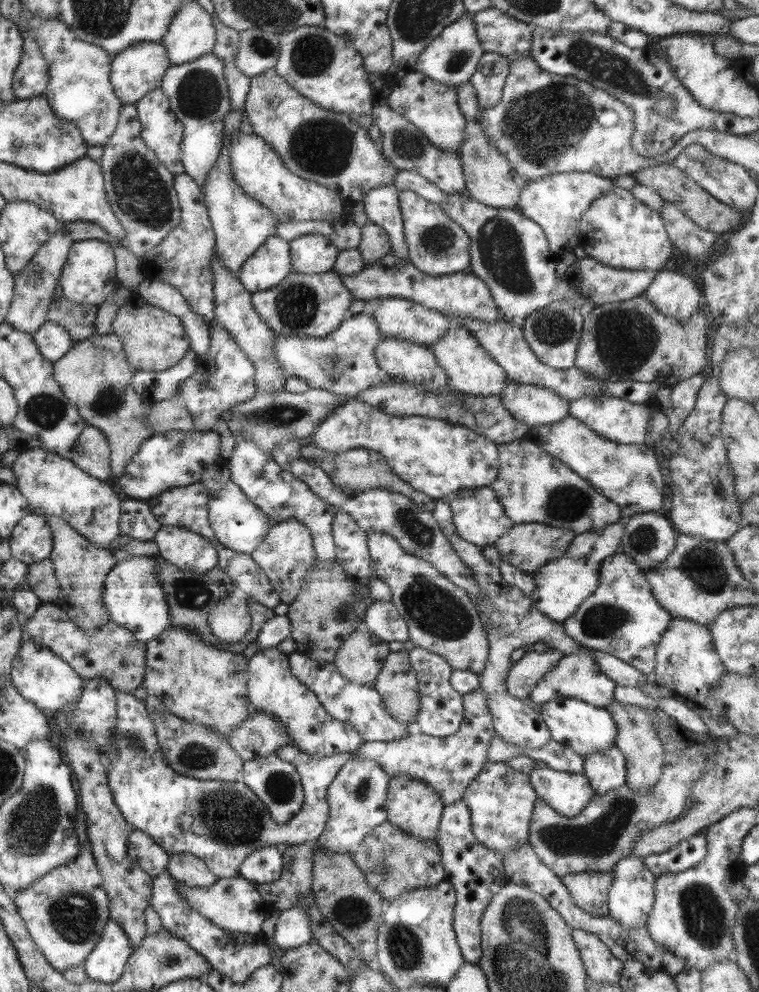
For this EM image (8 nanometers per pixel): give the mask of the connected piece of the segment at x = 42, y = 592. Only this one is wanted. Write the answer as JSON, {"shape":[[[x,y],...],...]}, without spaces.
{"shape":[[[49,558],[29,564],[27,582],[42,603],[55,604],[61,595],[60,586],[55,576],[55,568]]]}

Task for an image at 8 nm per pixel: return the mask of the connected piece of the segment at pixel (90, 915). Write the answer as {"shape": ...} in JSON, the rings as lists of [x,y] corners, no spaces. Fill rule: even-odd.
{"shape":[[[79,810],[74,819],[74,828],[80,842],[79,855],[35,880],[28,888],[10,893],[38,950],[61,973],[73,966],[85,964],[110,919],[108,895],[86,834],[87,818]]]}

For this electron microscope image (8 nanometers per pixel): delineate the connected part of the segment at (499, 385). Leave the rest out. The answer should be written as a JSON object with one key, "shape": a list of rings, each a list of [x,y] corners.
{"shape":[[[453,325],[448,333],[430,346],[438,366],[449,378],[449,385],[455,390],[472,396],[499,396],[509,385],[506,372],[496,364],[494,358],[482,348],[478,340],[466,328]]]}

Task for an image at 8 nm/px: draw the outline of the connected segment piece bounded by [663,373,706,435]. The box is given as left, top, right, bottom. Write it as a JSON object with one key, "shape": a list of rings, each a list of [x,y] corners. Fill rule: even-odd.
{"shape":[[[701,373],[690,377],[688,380],[677,380],[672,386],[672,405],[663,411],[669,420],[669,428],[672,435],[676,435],[682,423],[694,410],[697,394],[706,376]]]}

